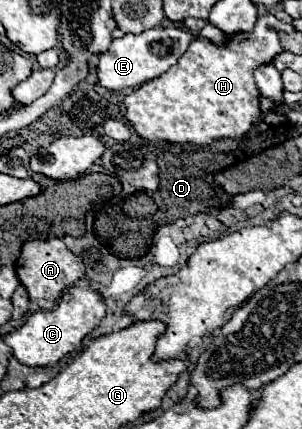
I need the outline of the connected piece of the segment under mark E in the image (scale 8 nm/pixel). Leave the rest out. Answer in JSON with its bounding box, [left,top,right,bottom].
[97,27,193,91]

